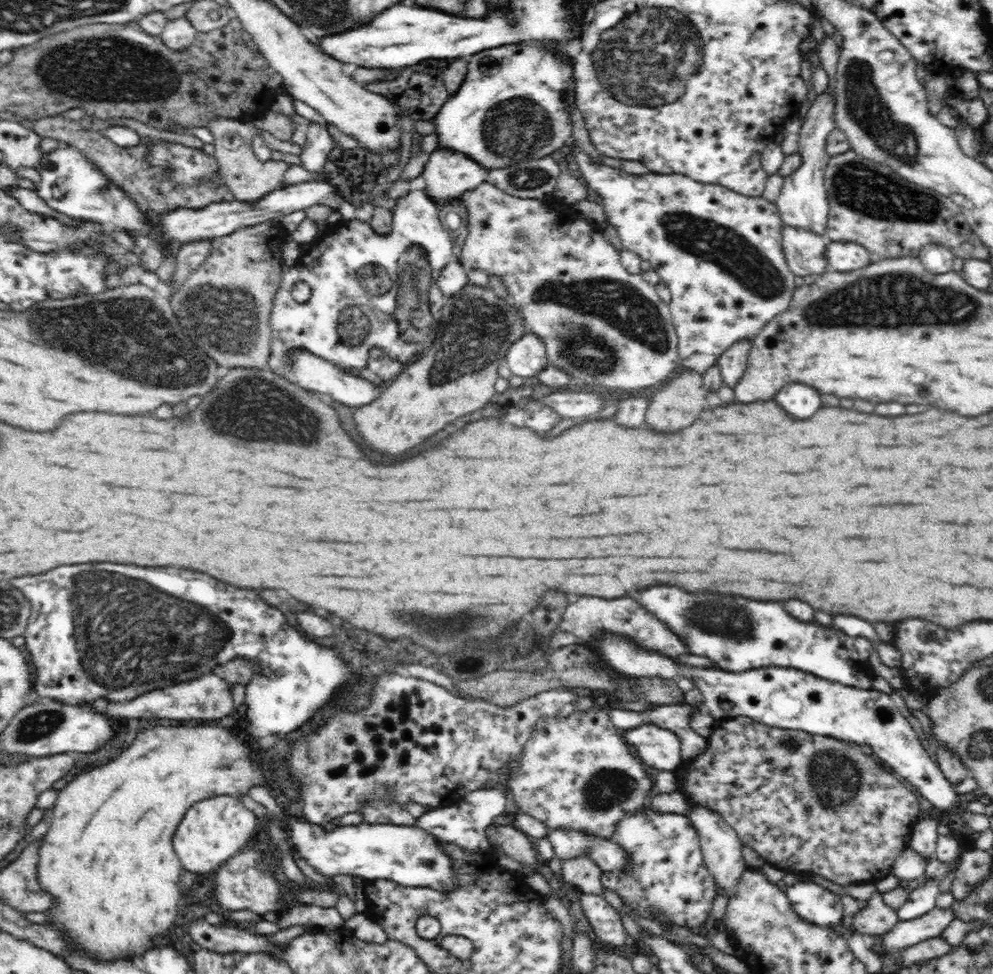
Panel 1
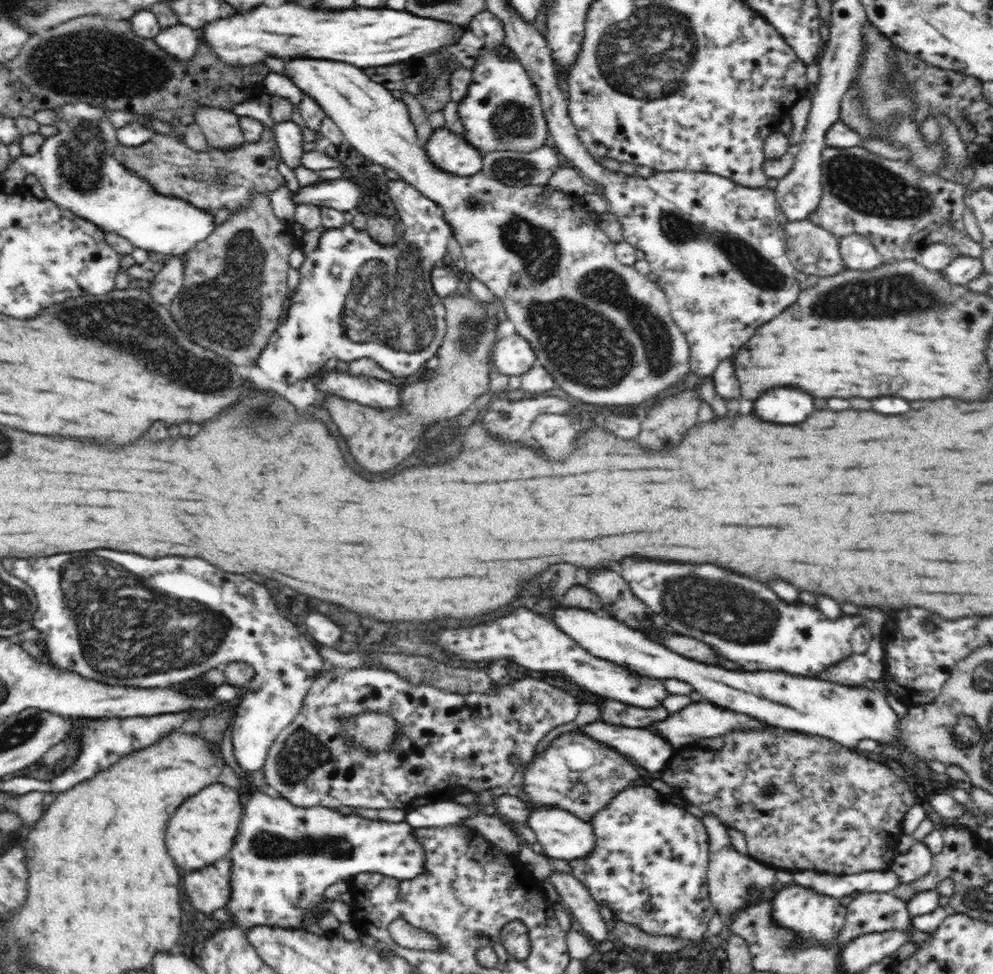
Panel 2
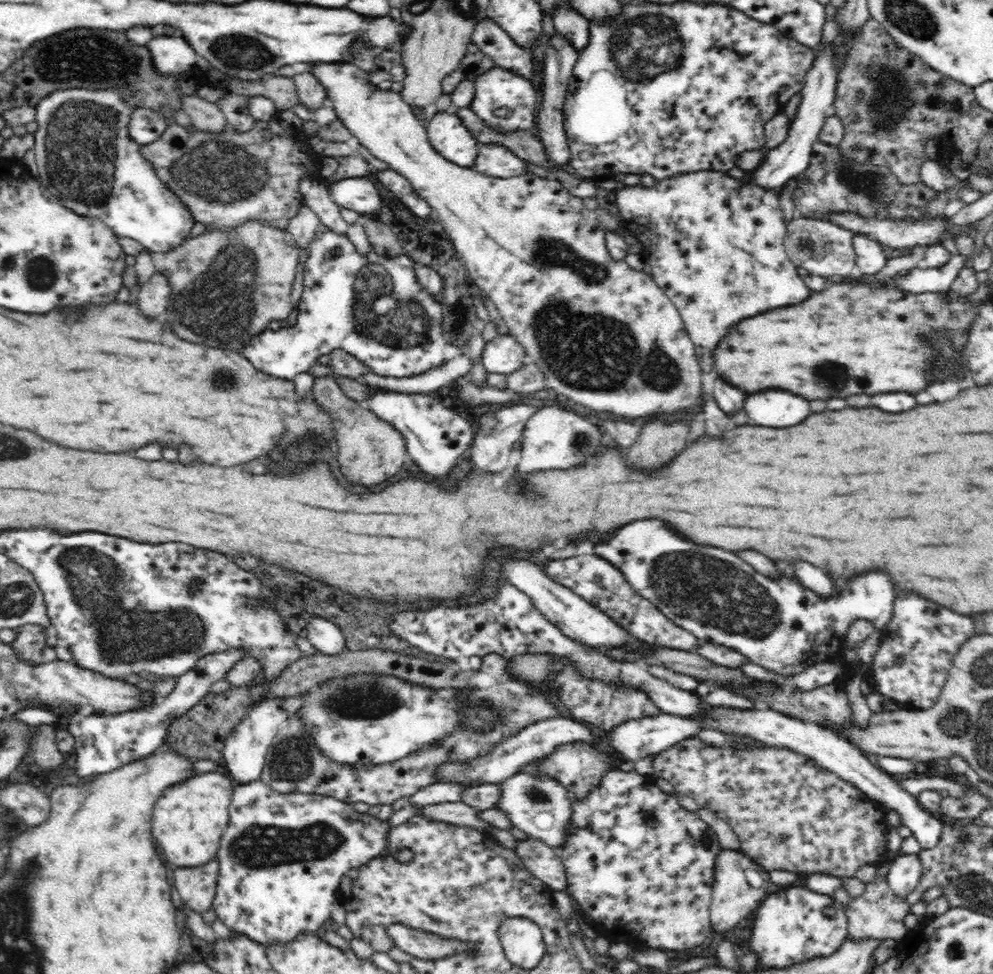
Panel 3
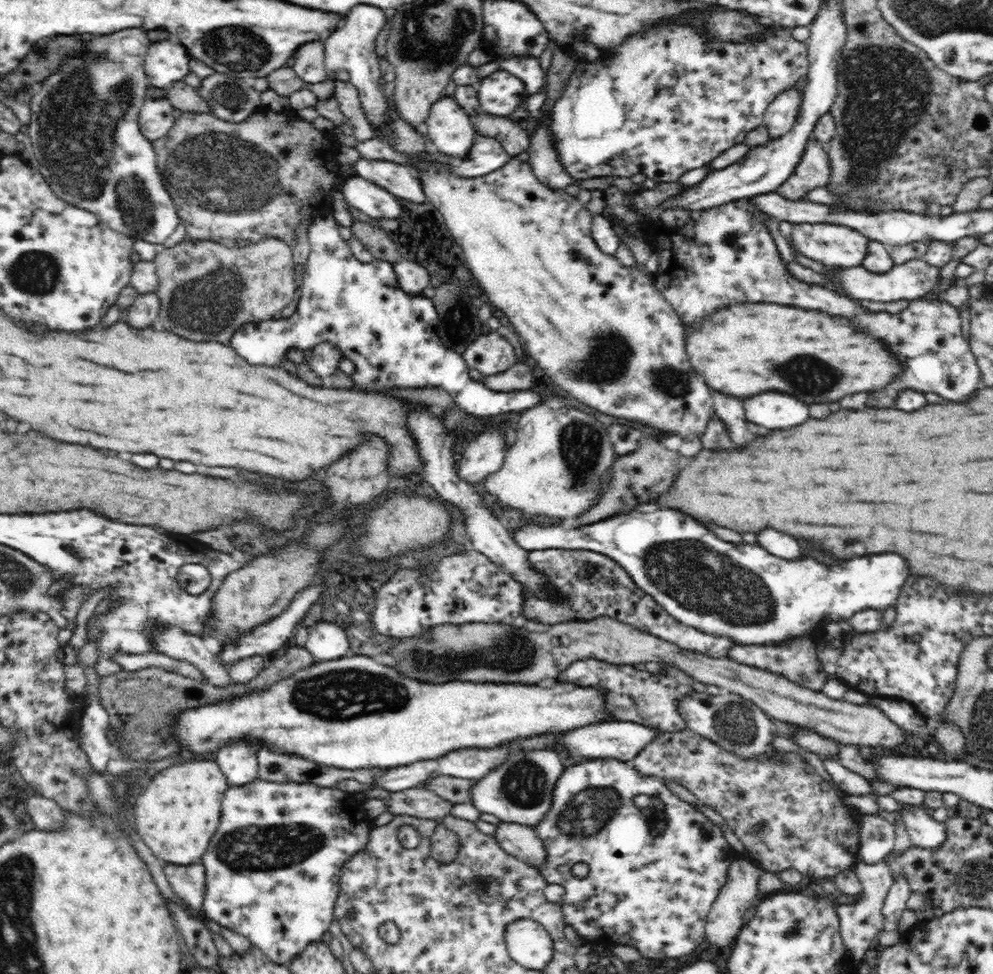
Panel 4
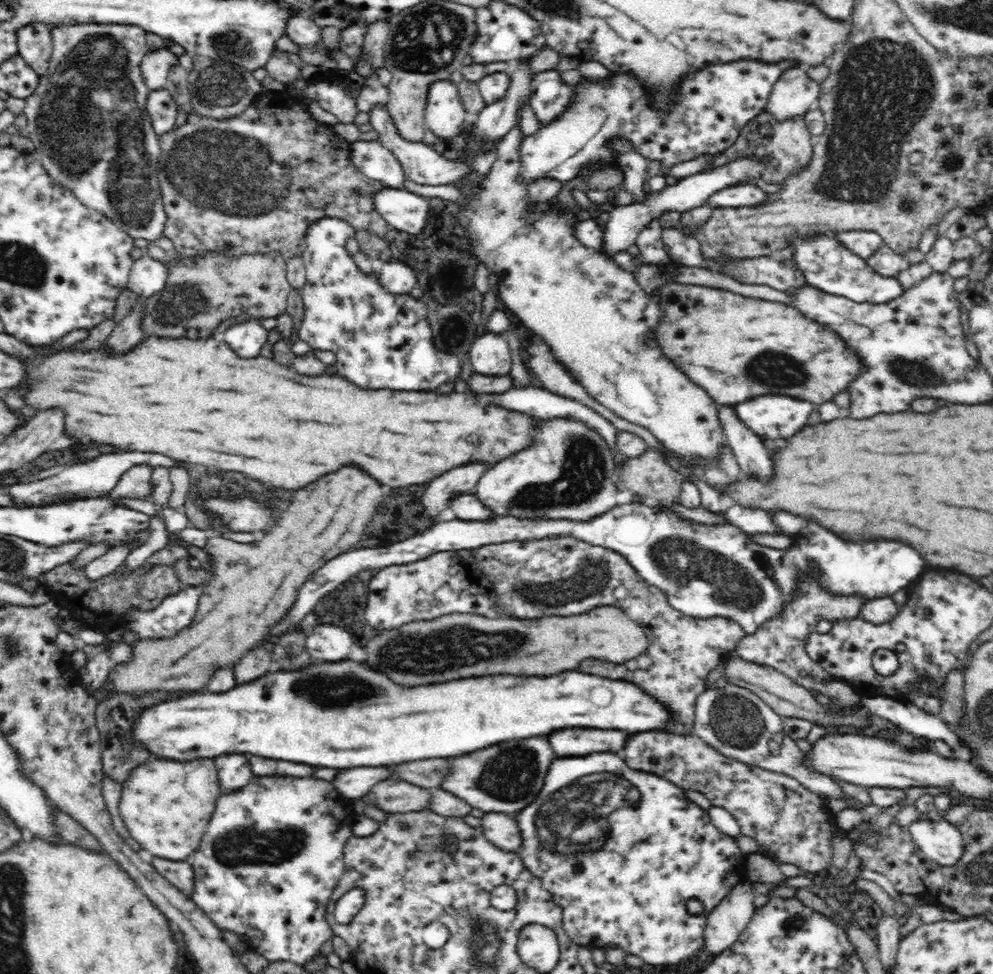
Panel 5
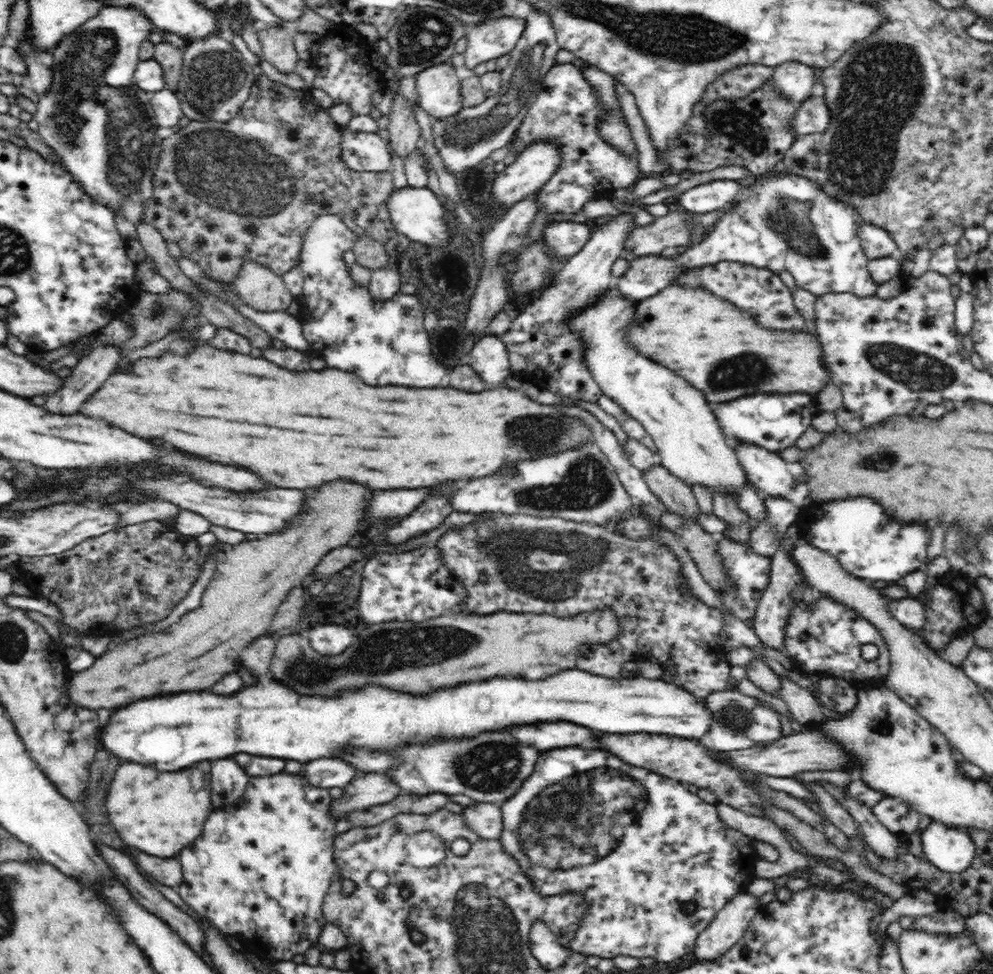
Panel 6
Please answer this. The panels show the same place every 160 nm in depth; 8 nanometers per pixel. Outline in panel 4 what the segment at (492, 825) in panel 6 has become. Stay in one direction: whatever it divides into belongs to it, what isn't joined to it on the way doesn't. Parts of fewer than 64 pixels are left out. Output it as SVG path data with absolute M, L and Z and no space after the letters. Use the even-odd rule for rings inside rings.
M501 821L493 835L508 854L537 869L546 862L546 846L533 827Z

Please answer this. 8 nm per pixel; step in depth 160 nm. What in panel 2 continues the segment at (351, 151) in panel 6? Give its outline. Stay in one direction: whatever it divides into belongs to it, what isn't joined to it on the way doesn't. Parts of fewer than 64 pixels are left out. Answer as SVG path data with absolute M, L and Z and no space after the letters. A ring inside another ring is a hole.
M401 179L389 180L387 188L402 221L402 236L398 236L396 244L379 244L351 222L321 234L318 246L305 256L299 268L299 284L291 294L284 322L270 335L256 360L257 366L272 380L294 384L317 374L330 358L352 362L368 357L390 371L395 381L403 382L419 376L425 370L425 363L438 352L446 333L446 309L435 294L430 272L443 260L452 260L448 247L451 228L443 218L442 208L416 187Z

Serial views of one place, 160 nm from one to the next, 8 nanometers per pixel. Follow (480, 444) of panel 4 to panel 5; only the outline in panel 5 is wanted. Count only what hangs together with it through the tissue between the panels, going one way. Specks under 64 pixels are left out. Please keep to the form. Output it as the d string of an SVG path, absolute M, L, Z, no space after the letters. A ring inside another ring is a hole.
M472 462L466 466L458 466L442 474L440 478L432 480L422 496L422 504L426 508L426 514L430 518L438 516L442 510L448 508L450 498L458 492L474 494L474 488L478 484L478 478L488 470L490 466L484 462Z

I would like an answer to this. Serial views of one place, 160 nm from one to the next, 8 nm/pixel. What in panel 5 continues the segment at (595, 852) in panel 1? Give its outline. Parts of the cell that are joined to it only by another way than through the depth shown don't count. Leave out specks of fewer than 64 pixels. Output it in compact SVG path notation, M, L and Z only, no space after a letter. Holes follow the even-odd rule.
M547 738L508 740L461 756L446 758L450 763L448 766L450 776L442 780L440 788L451 792L465 800L472 808L478 808L484 813L501 812L512 817L536 800L536 794L541 792L544 786L544 778L550 768L550 762L557 757L550 748Z

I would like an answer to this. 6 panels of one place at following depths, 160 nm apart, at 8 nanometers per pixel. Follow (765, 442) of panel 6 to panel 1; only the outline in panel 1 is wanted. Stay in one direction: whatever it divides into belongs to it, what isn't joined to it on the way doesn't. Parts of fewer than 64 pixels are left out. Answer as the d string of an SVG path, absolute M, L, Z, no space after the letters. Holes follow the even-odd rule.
M794 384L792 388L782 388L776 396L776 402L788 410L790 414L794 414L796 418L810 418L810 414L816 412L816 408L820 406L820 396L814 388L810 386L802 386L802 384Z

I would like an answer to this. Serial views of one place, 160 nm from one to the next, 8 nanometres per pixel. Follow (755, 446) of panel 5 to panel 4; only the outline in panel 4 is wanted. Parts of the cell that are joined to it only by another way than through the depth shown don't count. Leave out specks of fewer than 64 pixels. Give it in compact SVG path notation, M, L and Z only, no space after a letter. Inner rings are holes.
M714 392L713 407L715 416L728 426L730 438L738 446L746 446L748 438L746 438L746 418L744 418L742 400L738 400L734 396L726 396L726 394Z

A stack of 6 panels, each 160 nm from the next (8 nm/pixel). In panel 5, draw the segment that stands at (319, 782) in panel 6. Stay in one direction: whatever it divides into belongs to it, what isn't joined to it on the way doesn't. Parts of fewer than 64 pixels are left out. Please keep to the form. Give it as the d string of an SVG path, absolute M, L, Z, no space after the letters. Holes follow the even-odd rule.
M390 767L340 768L338 778L330 783L347 799L364 800L372 786L395 777L396 773Z

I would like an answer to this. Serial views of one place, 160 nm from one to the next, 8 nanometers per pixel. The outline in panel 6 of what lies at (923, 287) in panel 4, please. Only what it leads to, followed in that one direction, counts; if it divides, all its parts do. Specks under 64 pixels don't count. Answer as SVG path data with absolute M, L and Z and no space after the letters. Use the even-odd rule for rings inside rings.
M775 170L771 174L756 175L749 182L740 183L740 196L725 209L714 230L701 244L685 248L679 257L673 259L660 255L636 257L629 263L628 270L615 279L615 286L618 287L620 296L624 295L626 299L638 302L656 296L660 290L672 285L674 278L678 278L684 270L694 270L708 264L712 266L728 260L768 269L776 274L788 270L798 287L816 296L834 292L849 292L860 298L874 296L879 284L874 282L869 273L869 258L864 254L858 239L860 224L863 222L855 208L830 198L809 178Z

